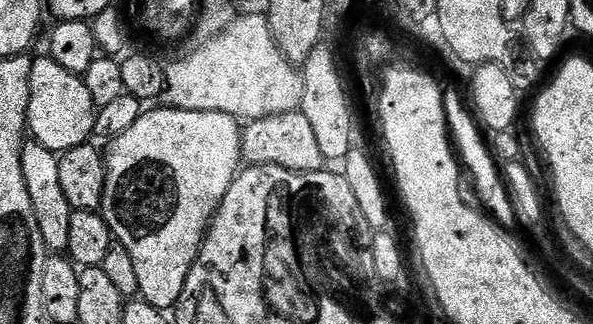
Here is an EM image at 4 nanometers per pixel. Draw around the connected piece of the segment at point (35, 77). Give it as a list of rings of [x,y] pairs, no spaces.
[[[51,57],[36,59],[32,65],[32,72],[28,78],[28,122],[26,131],[34,138],[35,146],[45,147],[53,153],[72,151],[75,147],[83,147],[92,139],[92,130],[96,120],[98,108],[92,102],[90,91],[86,89],[83,78],[78,75],[71,75],[66,69],[57,65]]]

